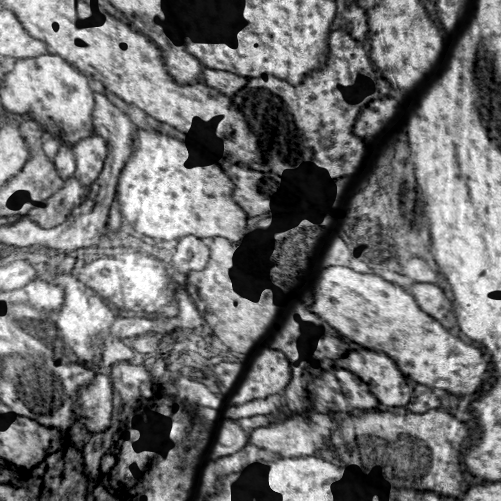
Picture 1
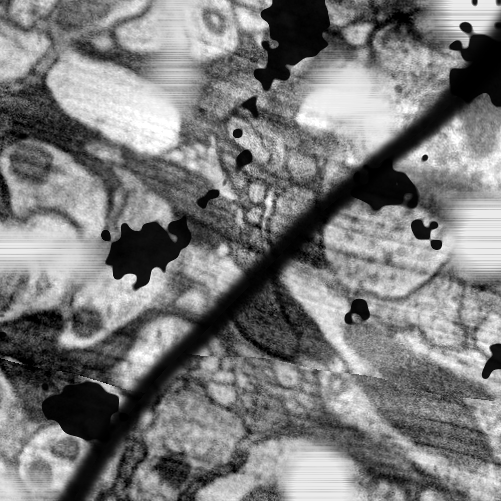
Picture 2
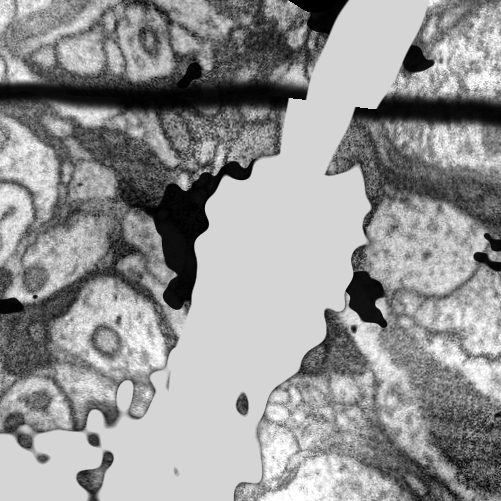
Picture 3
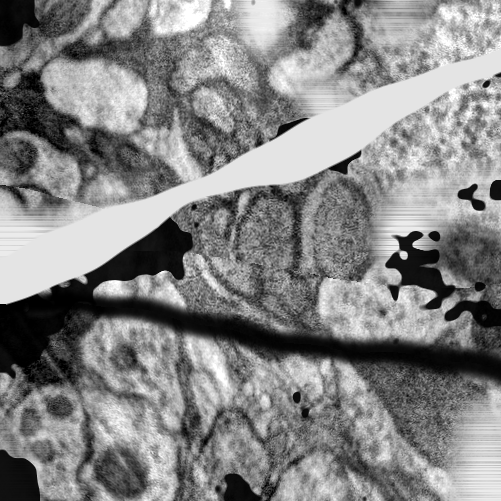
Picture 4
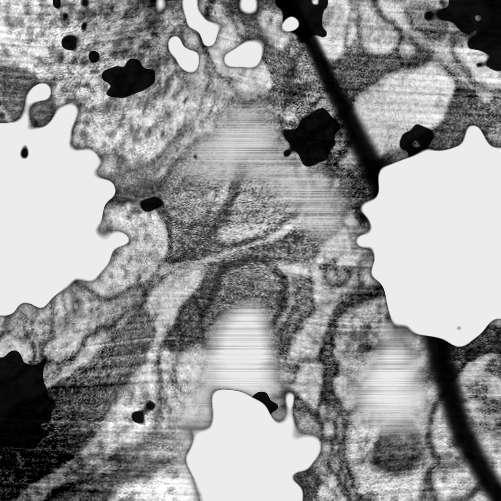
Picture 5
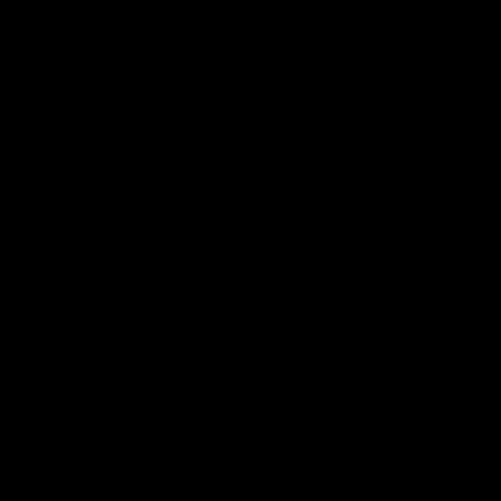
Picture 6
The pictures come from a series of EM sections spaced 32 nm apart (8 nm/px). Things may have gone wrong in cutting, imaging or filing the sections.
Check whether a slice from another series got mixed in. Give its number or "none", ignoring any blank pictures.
1

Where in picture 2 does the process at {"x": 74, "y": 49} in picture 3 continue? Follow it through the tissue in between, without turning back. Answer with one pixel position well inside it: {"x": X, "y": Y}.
{"x": 144, "y": 36}

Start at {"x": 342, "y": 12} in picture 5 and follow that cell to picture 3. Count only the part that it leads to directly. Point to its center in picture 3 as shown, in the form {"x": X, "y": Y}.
{"x": 142, "y": 38}

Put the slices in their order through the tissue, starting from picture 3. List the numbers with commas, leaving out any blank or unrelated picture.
3, 2, 5, 4

